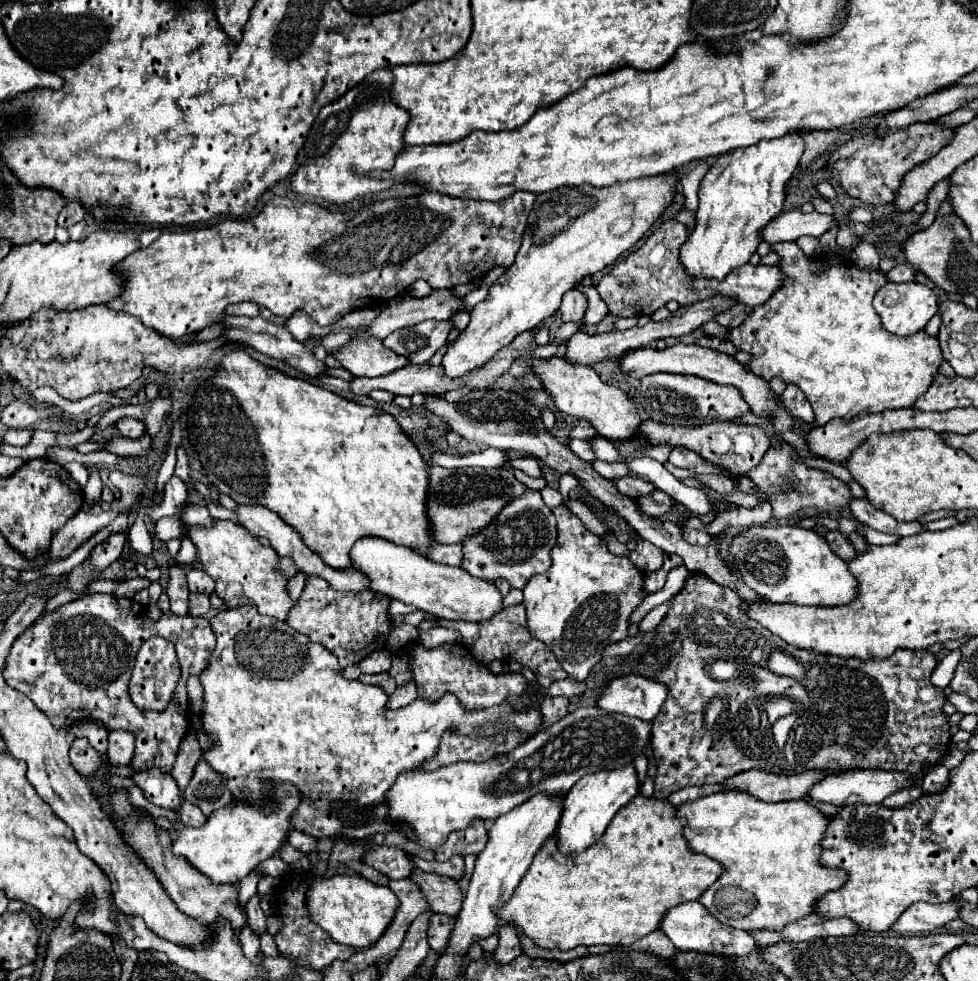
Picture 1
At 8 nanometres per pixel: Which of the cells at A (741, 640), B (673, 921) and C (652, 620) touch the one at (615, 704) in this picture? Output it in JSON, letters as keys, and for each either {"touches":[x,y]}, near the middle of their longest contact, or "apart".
{"A":{"touches":[659,682]},"B":"apart","C":"apart"}

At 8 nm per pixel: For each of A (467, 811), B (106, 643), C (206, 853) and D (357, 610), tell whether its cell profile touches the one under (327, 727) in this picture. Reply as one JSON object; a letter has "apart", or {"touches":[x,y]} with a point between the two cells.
{"A":{"touches":[389,789]},"B":{"touches":[213,649]},"C":{"touches":[260,794]},"D":{"touches":[315,642]}}

